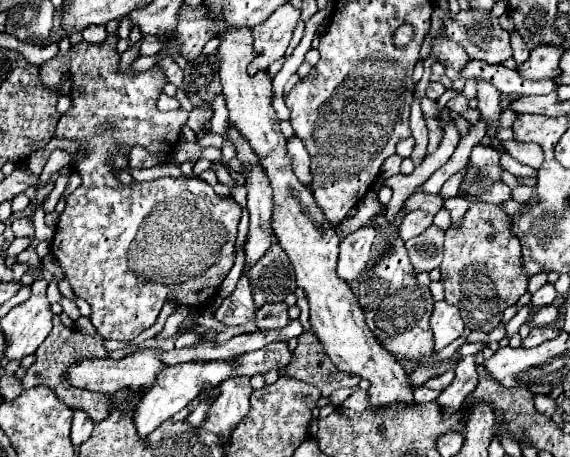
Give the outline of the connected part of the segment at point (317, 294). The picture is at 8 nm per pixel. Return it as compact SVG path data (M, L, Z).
M250 29L226 31L220 35L220 39L220 83L222 93L226 97L226 107L230 111L230 123L258 155L258 165L262 167L272 187L272 231L278 239L278 245L288 253L290 263L294 265L298 287L306 291L306 299L310 303L310 325L314 335L320 339L330 361L342 373L370 381L368 401L374 411L392 407L396 403L412 405L414 389L408 383L408 373L396 359L390 357L390 353L384 353L382 345L376 341L376 337L372 337L372 331L364 323L364 313L350 285L336 275L340 237L336 235L334 225L326 221L312 193L292 173L286 137L276 127L278 117L272 109L272 77L268 73L248 77L246 73L246 67L254 57Z

